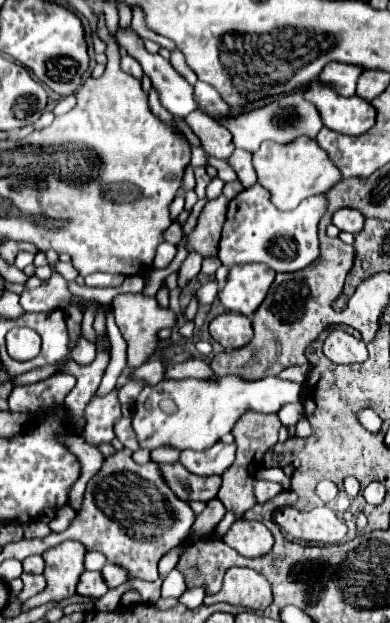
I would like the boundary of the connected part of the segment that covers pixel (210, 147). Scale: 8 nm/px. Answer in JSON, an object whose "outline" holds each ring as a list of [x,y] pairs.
{"outline":[[[197,110],[191,112],[189,116],[185,116],[185,122],[191,126],[191,130],[199,136],[203,150],[215,158],[227,160],[231,156],[233,142],[231,142],[231,132],[227,128],[223,128],[215,118],[211,118],[209,114]]]}

